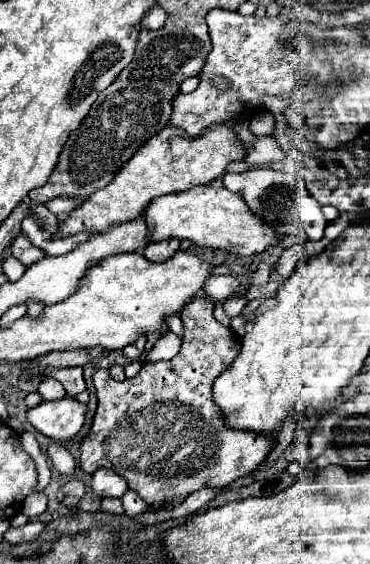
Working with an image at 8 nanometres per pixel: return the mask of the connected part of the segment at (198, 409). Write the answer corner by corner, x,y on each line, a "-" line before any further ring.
195,298
193,302
189,302
189,306
185,306
185,310
181,312
181,320
185,336
181,350
173,360
155,364
145,362
135,378
127,378
123,382
113,380
107,368
101,368
93,374
99,406
93,418
93,426
79,446
79,466
83,472
93,474
101,466
115,470
127,480
129,488
137,490
141,498
153,508
163,506
163,502
179,504
185,496
205,486
227,488
237,478
253,472
273,448
273,442
265,442
265,438
229,430
221,422
221,410
217,410
215,402
211,400
213,382
237,358
241,350
241,338
235,336
231,328
215,320
209,298

